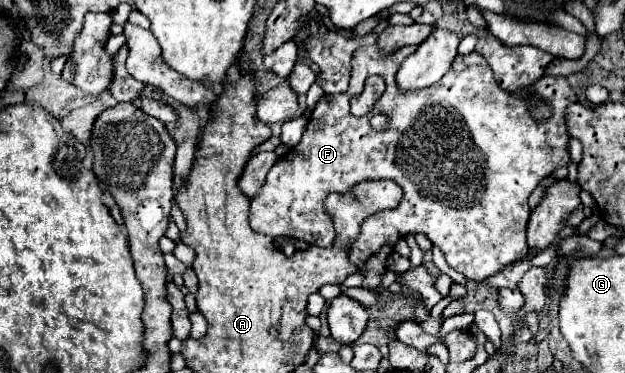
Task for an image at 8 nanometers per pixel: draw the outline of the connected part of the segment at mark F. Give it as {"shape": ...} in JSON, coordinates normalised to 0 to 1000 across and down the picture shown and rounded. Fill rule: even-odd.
{"shape":[[[589,121],[570,131],[563,153],[563,212],[560,244],[547,255],[518,255],[490,335],[483,378],[467,394],[458,416],[451,416],[435,453],[429,458],[426,491],[416,507],[413,528],[403,539],[400,560],[400,603],[406,619],[442,635],[464,635],[490,646],[493,657],[528,662],[534,641],[531,587],[518,571],[518,528],[531,512],[560,517],[579,485],[602,480],[627,480],[646,507],[646,528],[634,560],[614,560],[608,571],[595,571],[579,598],[579,619],[560,668],[560,700],[573,710],[582,732],[579,769],[605,775],[608,737],[618,721],[618,694],[624,668],[653,625],[678,625],[688,646],[710,673],[714,705],[742,732],[755,753],[774,753],[813,710],[835,700],[842,678],[842,598],[848,582],[845,528],[848,517],[880,475],[893,448],[909,442],[909,351],[902,330],[902,292],[922,271],[922,249],[912,239],[902,206],[864,206],[854,223],[851,260],[858,271],[877,276],[883,287],[883,314],[877,324],[861,330],[845,298],[845,265],[838,255],[813,249],[794,228],[787,185],[774,164],[771,147],[755,137],[752,147],[730,147],[720,190],[707,206],[704,223],[672,239],[640,249],[634,233],[632,204],[643,164],[667,131],[664,121],[651,121],[634,131],[630,142],[611,137],[605,121]],[[592,201],[611,201],[618,217],[614,255],[598,276],[598,287],[582,314],[566,314],[560,303],[560,260],[579,249],[582,217]],[[602,303],[621,303],[624,335],[618,351],[598,351],[592,319]]]}

